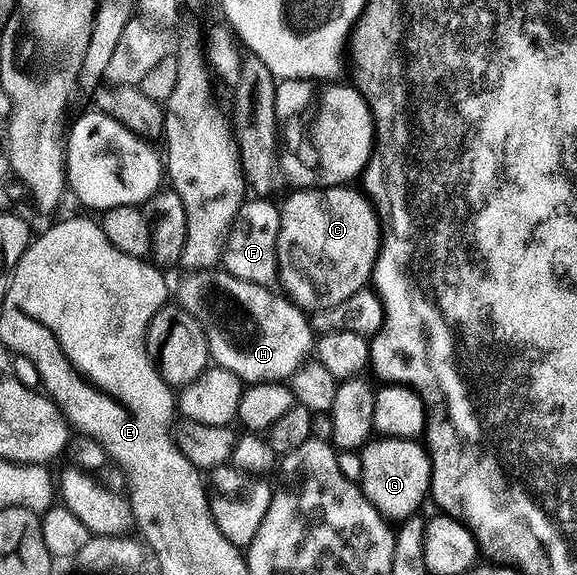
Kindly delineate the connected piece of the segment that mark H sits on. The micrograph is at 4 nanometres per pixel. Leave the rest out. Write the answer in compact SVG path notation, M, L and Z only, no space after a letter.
M225 269L196 271L182 277L178 306L193 313L205 329L214 366L229 369L244 384L290 380L312 354L313 332L308 312L292 303L286 294L241 281Z

